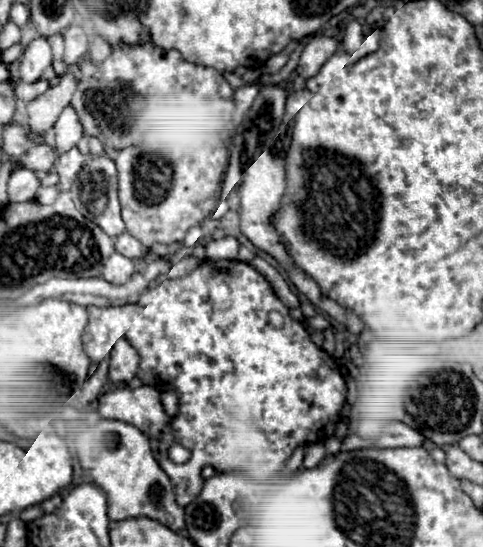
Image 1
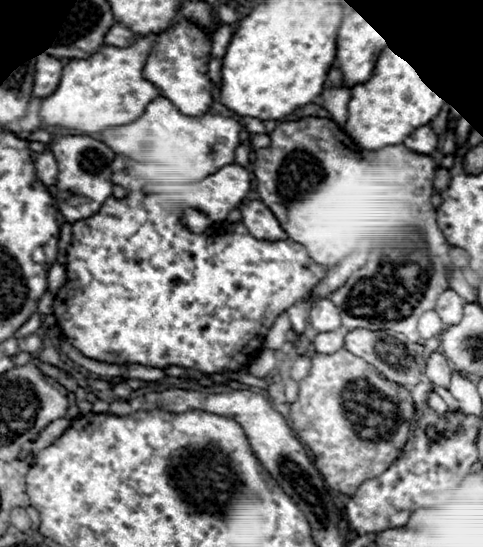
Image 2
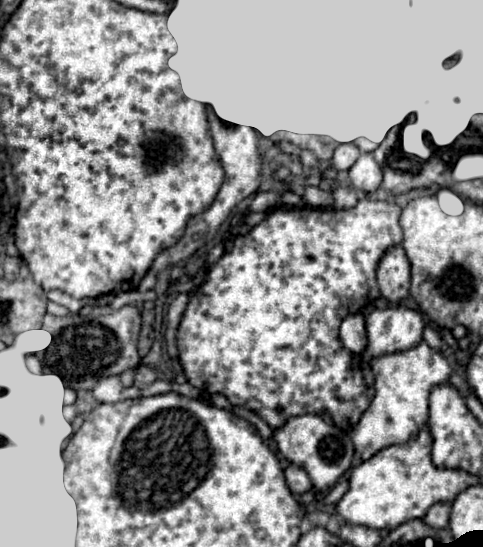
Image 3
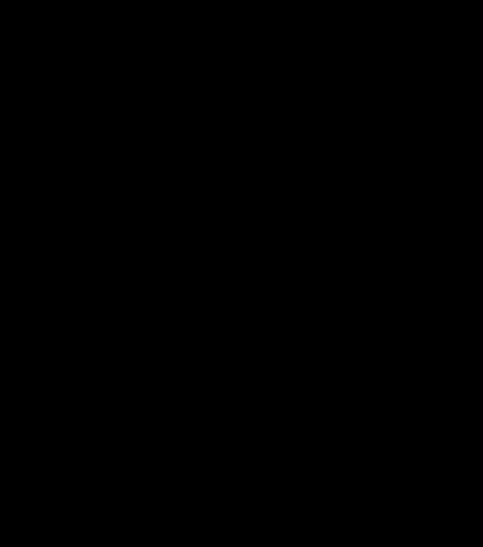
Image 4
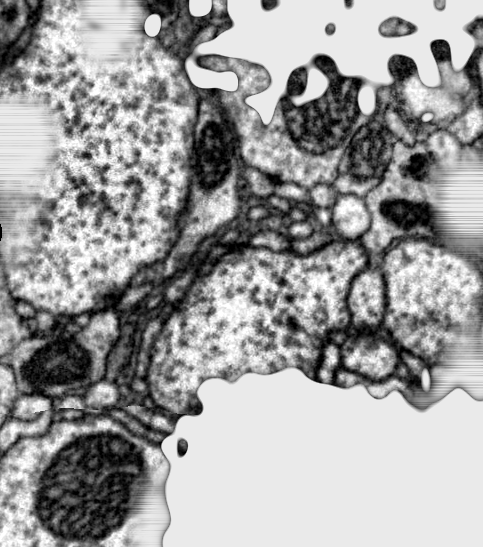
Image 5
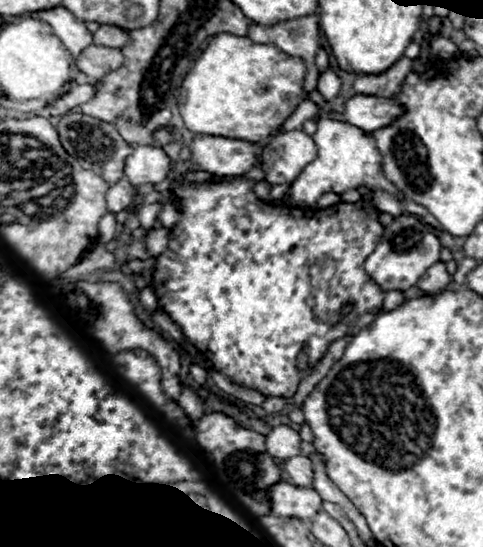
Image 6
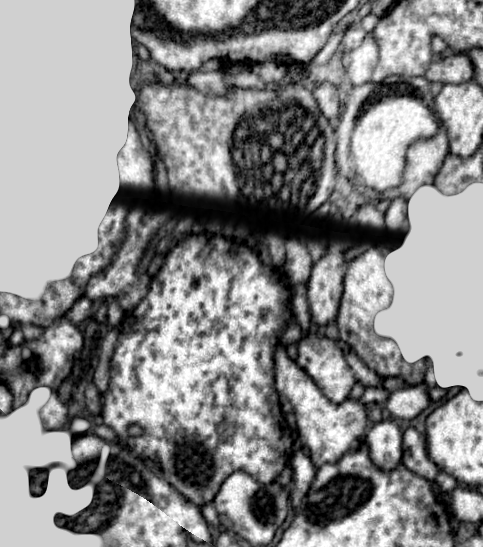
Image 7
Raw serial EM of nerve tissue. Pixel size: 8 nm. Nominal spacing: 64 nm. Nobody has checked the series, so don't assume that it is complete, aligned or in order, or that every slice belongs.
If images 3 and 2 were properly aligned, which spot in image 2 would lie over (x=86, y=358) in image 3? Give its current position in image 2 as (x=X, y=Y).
(x=2, y=404)

